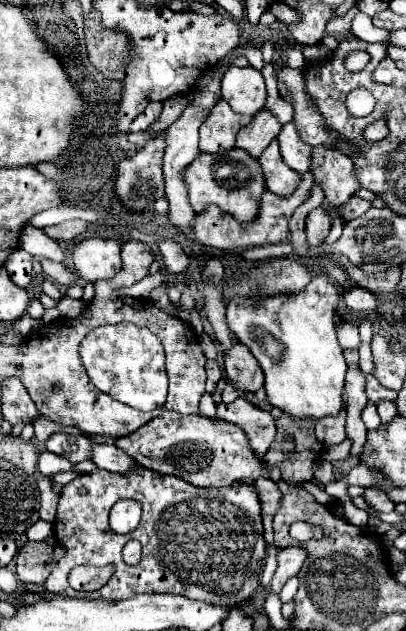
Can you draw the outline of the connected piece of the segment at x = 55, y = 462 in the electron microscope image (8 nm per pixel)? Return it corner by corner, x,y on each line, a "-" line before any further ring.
43,451
39,455
39,463
37,463
41,475
45,477
53,477
57,473
63,473
63,471
73,471
73,463
61,455
55,455
55,453
49,453
49,451

